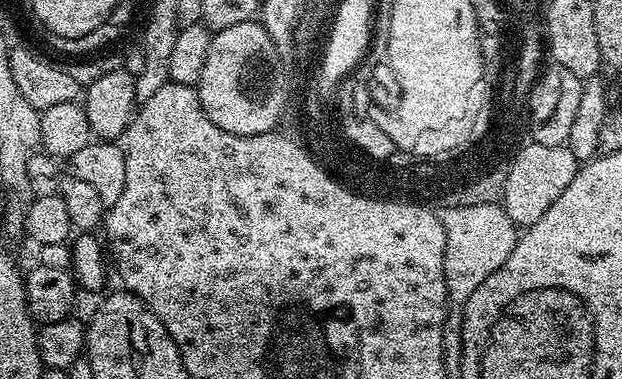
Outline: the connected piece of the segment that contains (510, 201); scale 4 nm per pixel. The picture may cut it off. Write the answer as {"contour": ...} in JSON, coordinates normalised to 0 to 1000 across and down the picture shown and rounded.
{"contour":[[[855,380],[839,391],[818,449],[804,533],[814,549],[817,573],[834,602],[854,599],[913,488],[920,488],[920,467],[926,467],[932,425],[910,383]]]}

